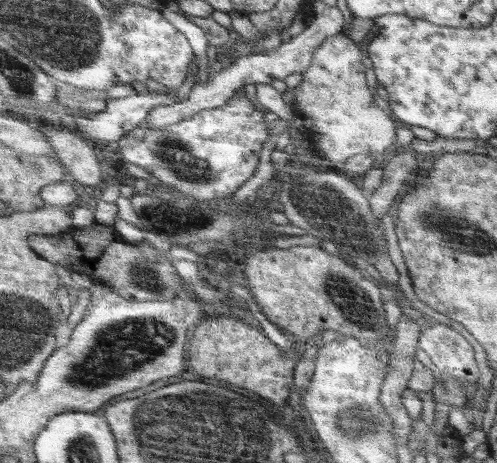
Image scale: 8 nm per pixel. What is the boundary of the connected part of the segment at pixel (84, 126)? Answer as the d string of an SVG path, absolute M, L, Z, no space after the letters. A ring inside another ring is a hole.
M168 89L173 94L173 97L168 95L161 95L150 91L149 93L136 93L130 97L123 97L120 99L110 99L106 110L99 113L74 113L73 120L79 127L79 130L89 134L93 139L99 138L100 140L110 141L111 144L115 144L116 141L122 140L122 136L130 134L133 130L136 130L145 120L149 117L149 114L160 105L172 106L178 103L177 90Z

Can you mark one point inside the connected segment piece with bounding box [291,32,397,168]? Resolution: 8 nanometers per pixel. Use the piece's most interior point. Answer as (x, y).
(333, 93)

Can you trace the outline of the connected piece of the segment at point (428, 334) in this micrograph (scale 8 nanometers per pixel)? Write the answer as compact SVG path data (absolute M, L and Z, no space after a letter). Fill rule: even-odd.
M435 322L421 332L418 347L430 357L434 366L445 376L452 376L459 382L478 382L479 369L474 356L474 349L466 339L452 327Z

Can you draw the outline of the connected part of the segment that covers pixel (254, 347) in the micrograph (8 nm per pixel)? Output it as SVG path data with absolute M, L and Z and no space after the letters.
M213 316L197 325L198 330L192 338L190 358L194 370L204 378L214 378L222 382L230 382L250 394L258 394L272 402L278 410L284 406L286 398L290 396L290 384L292 384L292 372L295 362L284 360L280 356L280 350L272 344L264 332L250 328L244 319Z

